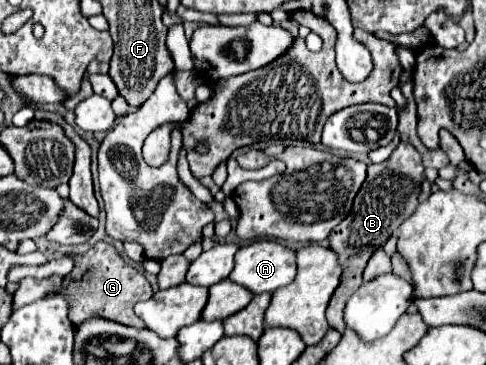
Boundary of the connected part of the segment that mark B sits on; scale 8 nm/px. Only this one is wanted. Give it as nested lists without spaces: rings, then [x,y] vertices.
[[[400,143],[388,161],[368,167],[368,177],[354,199],[350,215],[330,233],[328,237],[330,249],[336,251],[344,271],[340,277],[340,285],[328,303],[326,319],[330,327],[338,329],[340,333],[346,329],[342,321],[342,309],[350,299],[350,295],[362,285],[362,271],[370,255],[374,255],[398,231],[406,215],[410,217],[416,211],[422,181],[424,181],[424,165],[420,153],[410,143]]]

